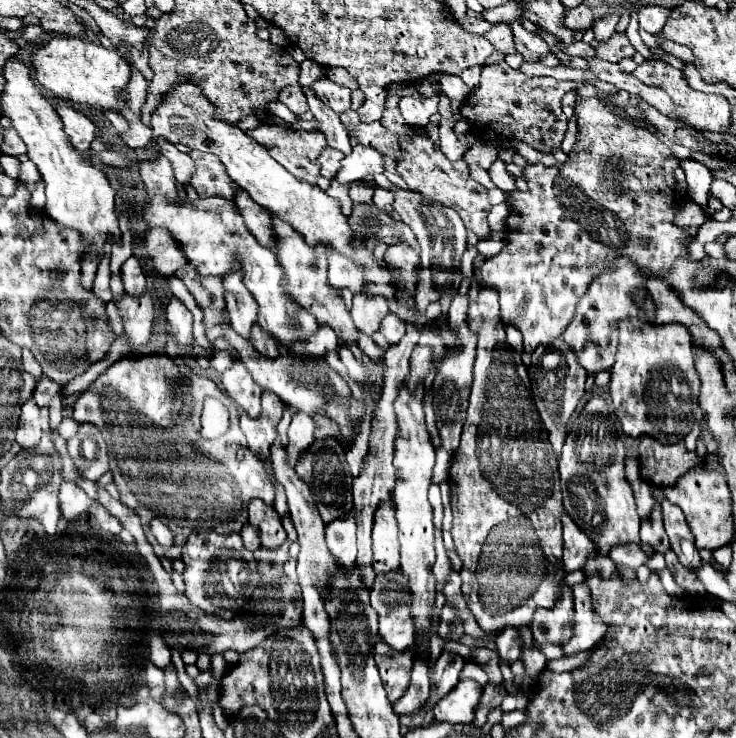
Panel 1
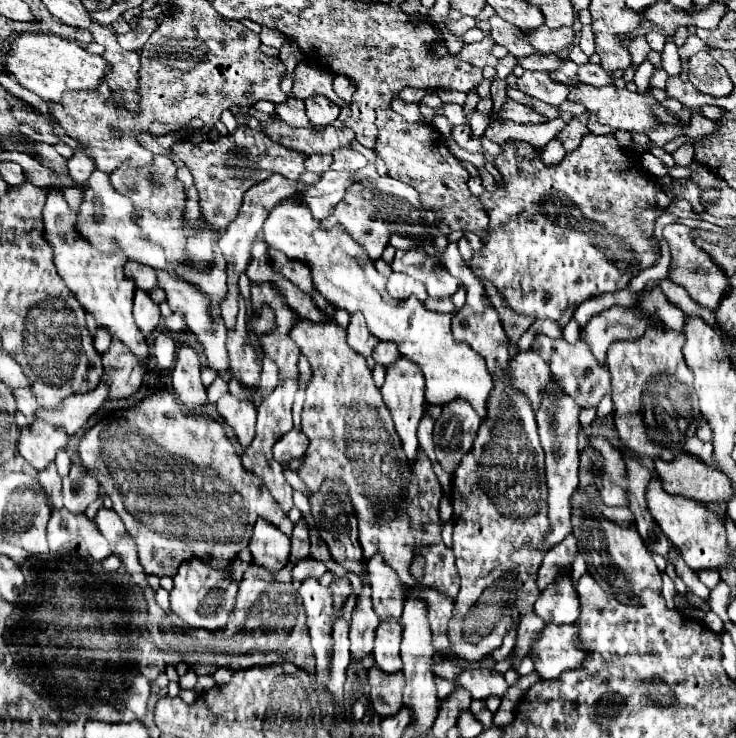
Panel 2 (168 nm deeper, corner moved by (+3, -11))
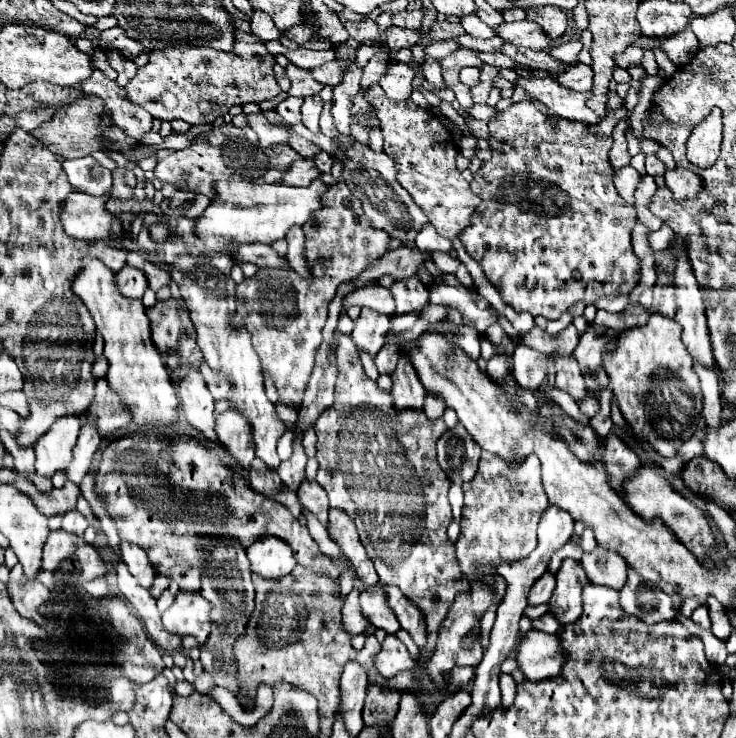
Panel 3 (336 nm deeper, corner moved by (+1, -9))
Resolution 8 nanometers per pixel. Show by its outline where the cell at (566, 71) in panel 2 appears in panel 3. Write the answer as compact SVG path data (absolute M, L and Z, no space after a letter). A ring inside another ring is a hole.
M505 43L501 49L501 53L505 53L507 57L514 57L517 63L523 63L531 69L545 69L553 75L561 75L563 73L563 63L551 59L545 51L531 51L531 49L525 49L525 47L515 47L515 45L509 45Z

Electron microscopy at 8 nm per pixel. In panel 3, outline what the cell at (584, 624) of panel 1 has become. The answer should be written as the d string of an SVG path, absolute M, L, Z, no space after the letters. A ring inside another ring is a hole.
M537 629L521 637L517 647L517 667L527 681L543 681L561 673L561 641Z

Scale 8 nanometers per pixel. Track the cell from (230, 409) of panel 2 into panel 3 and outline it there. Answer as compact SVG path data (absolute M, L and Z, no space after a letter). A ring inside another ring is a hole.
M229 409L217 417L215 431L221 445L231 453L231 457L235 457L239 467L249 469L251 461L255 459L255 453L253 453L253 441L249 441L249 425L245 417Z

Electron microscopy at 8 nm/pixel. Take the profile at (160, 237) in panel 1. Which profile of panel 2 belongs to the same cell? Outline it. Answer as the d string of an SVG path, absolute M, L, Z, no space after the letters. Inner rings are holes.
M127 261L127 275L131 275L135 279L135 285L143 291L151 291L153 287L159 285L157 271L139 261Z

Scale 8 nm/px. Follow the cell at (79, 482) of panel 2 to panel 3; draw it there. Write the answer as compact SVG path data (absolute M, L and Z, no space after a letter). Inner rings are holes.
M69 511L63 515L63 523L61 523L61 529L67 531L67 533L73 533L73 535L83 535L85 529L87 529L87 519L79 513L79 511Z

